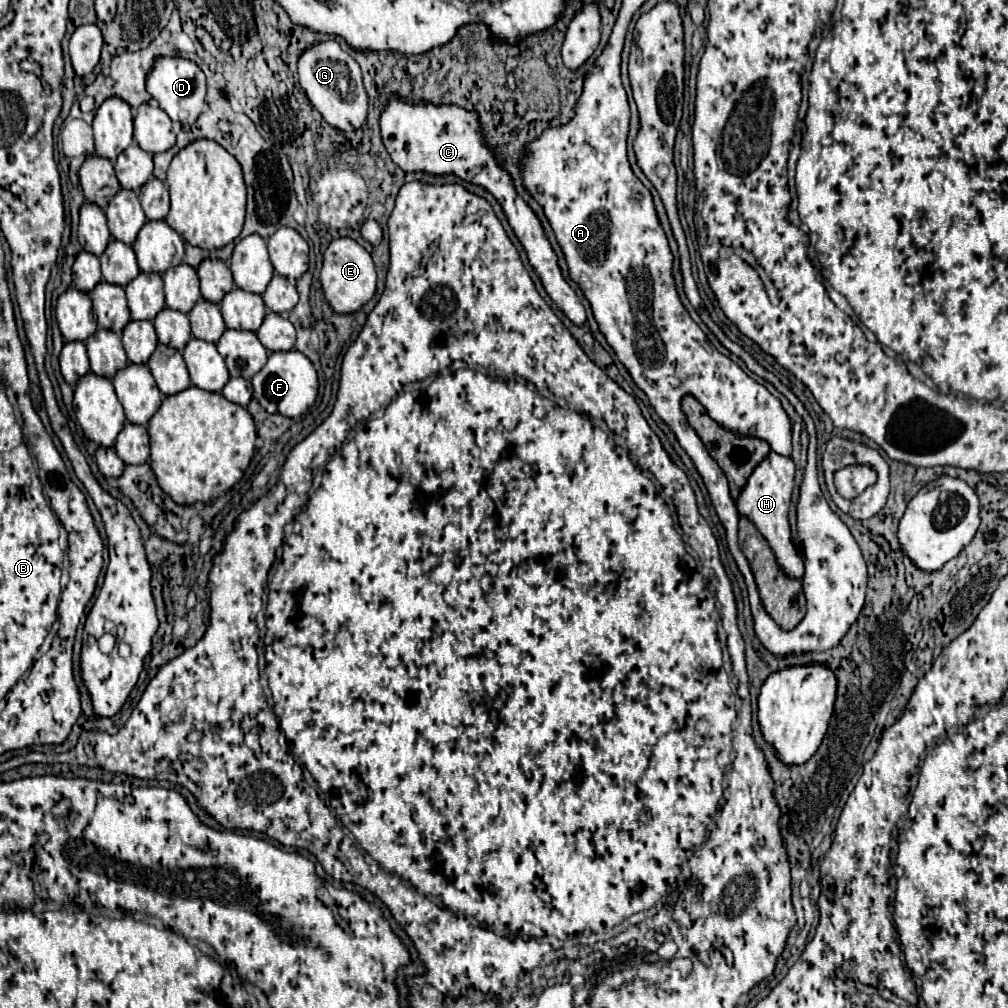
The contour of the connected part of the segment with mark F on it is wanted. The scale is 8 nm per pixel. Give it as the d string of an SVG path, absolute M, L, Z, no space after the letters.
M299 350L273 352L267 364L251 378L253 398L271 414L283 414L289 418L301 416L317 398L317 372L311 360Z

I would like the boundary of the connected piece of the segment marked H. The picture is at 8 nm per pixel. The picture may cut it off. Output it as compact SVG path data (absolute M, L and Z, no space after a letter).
M769 452L767 458L755 466L755 470L747 478L747 484L743 486L743 490L735 502L737 502L737 510L741 512L741 516L747 516L759 528L759 532L767 538L783 572L791 578L801 578L803 576L803 558L797 554L795 546L791 542L791 528L789 528L789 518L787 518L789 506L791 506L793 478L795 478L793 460L789 456Z

